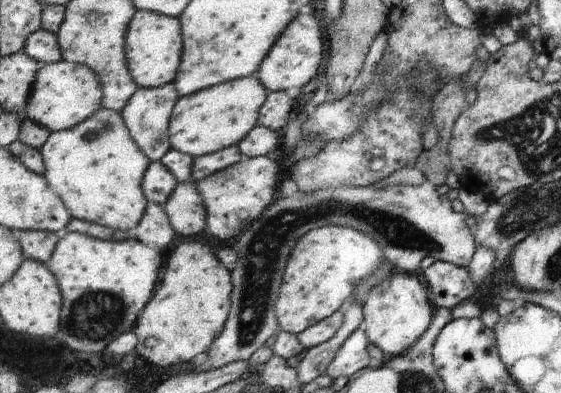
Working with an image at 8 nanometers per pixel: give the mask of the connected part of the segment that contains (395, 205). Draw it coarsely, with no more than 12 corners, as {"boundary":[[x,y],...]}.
{"boundary":[[447,184],[342,186],[277,199],[236,240],[232,312],[194,370],[282,332],[288,260],[347,226],[397,271],[477,251]]}

